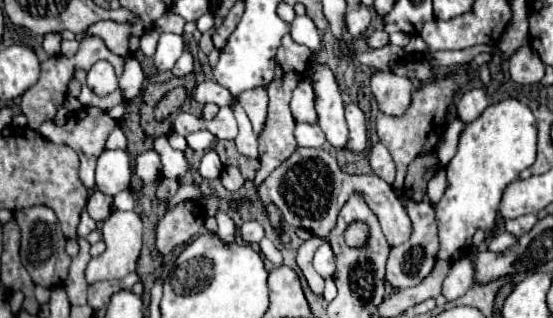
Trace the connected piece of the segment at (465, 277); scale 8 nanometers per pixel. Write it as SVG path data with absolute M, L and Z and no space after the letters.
M463 258L451 264L451 272L443 282L443 296L447 300L455 300L463 296L469 286L473 286L473 264L469 262L469 258Z

